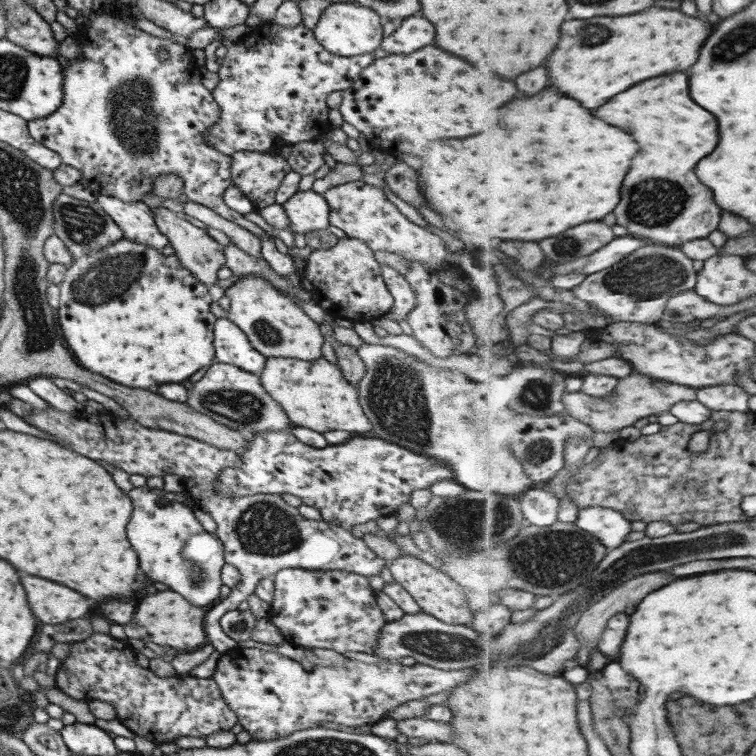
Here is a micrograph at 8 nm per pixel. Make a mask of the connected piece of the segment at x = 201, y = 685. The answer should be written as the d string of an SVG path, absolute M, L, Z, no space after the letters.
M92 632L85 640L70 643L68 656L54 674L55 687L75 700L102 700L111 705L115 719L154 744L173 742L179 736L205 738L238 722L211 677L196 678L189 674L158 677L148 668L141 668L135 656L126 640Z

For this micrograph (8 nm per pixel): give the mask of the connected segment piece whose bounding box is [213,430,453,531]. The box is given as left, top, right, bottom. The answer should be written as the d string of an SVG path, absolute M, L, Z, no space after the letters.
M283 430L256 432L255 436L249 437L247 447L239 458L242 458L239 465L221 470L220 483L213 485L217 494L241 497L291 494L300 498L302 504L316 508L325 523L335 523L348 531L355 525L363 527L367 521L375 521L377 517L393 516L401 504L408 502L414 490L428 489L434 482L453 479L451 468L435 458L411 452L372 435L351 435L343 444L317 449L298 442L290 432L287 434Z

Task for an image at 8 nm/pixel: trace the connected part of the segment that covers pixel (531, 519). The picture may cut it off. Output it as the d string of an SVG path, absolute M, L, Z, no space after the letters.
M536 485L519 498L528 525L545 528L559 521L557 514L560 513L560 500L547 488Z

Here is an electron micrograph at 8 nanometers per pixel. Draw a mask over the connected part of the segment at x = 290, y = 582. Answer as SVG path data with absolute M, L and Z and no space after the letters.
M282 568L271 576L274 593L270 602L268 617L277 627L284 642L303 648L327 649L340 655L345 652L374 654L377 637L386 623L376 603L375 591L369 587L367 578L353 572L324 569Z

